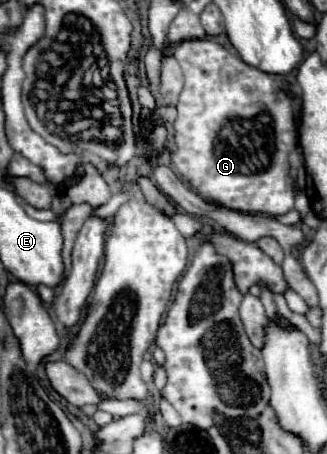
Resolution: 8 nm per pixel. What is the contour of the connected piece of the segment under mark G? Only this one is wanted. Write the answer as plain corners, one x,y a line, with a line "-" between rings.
205,38
205,40
185,40
181,42
175,52
173,52
175,60
179,62
183,74
185,74
185,88
179,96
177,102
177,120
173,124
173,136
175,136
175,144
177,150
171,154
171,164
173,170
177,172
177,176
189,184
203,200
217,204
217,206
225,206
243,214
269,214
269,216
279,216
279,214
287,214
289,210
293,210
295,204
295,190
293,190
293,180
289,176
289,152
295,148
297,144
297,130
295,130
295,120
293,120
293,110
291,110
291,102
289,96
277,86
277,82
261,72
259,68
253,68
249,64
245,64
241,58
233,56
229,50
225,50
223,46
219,46
217,42

